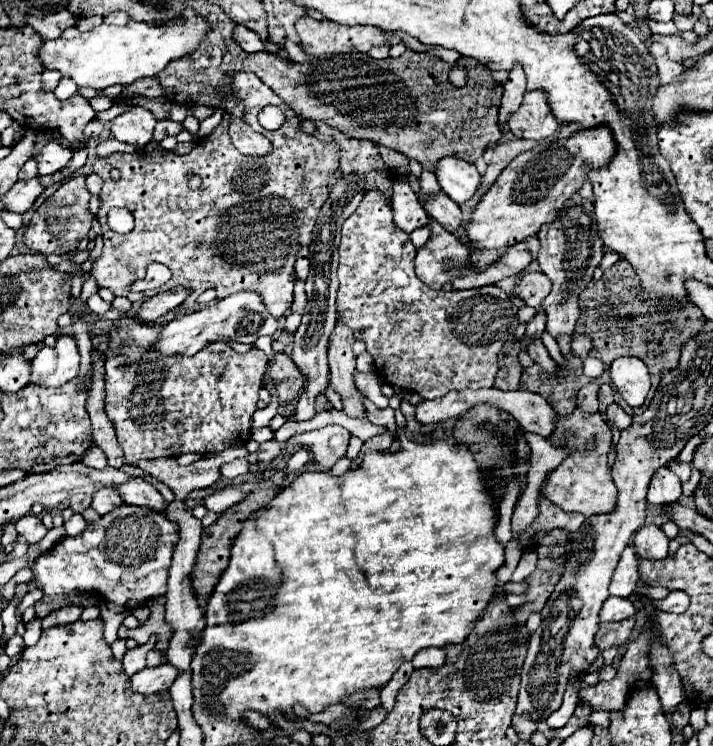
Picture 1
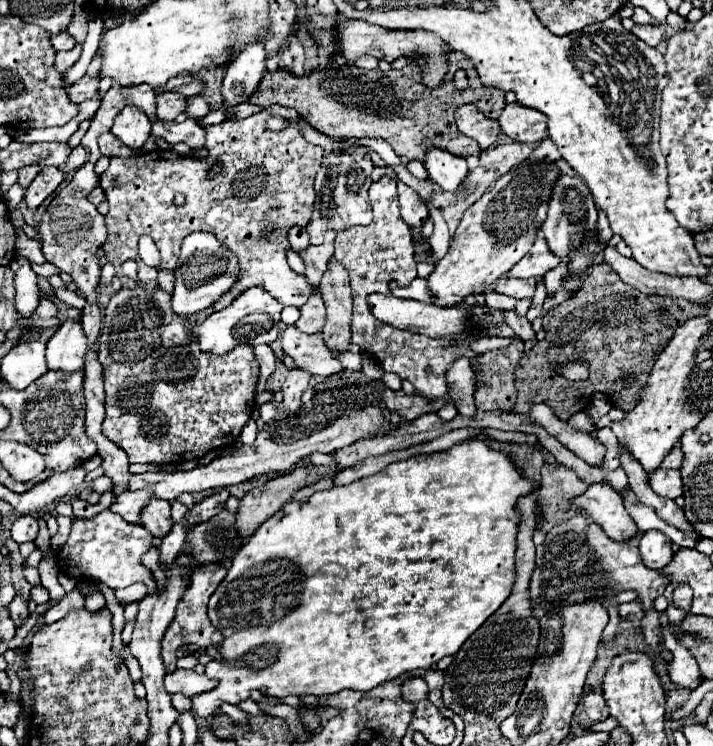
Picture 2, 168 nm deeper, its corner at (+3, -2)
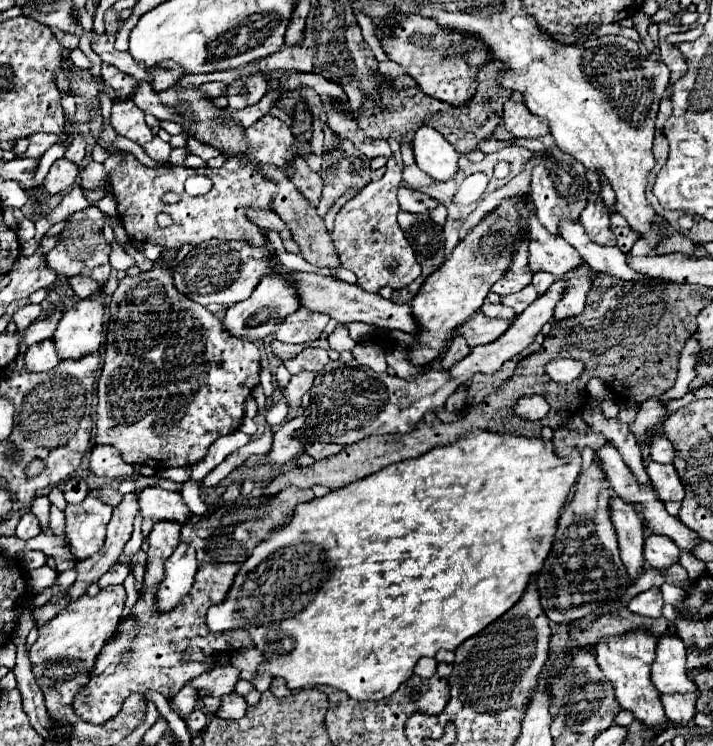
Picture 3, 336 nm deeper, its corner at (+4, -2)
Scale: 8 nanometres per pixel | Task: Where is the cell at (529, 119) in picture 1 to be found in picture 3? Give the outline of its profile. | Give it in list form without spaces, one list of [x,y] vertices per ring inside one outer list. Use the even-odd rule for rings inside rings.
[[[508,99],[504,103],[504,125],[514,137],[538,139],[548,135],[548,121],[544,117],[532,115],[524,103],[516,103]]]

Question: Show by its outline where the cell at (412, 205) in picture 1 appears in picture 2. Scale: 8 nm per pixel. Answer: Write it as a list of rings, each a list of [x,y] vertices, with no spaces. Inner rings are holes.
[[[397,183],[399,189],[399,207],[401,207],[401,217],[409,227],[421,227],[427,217],[429,217],[429,207],[419,199],[419,195],[407,187],[405,183]]]

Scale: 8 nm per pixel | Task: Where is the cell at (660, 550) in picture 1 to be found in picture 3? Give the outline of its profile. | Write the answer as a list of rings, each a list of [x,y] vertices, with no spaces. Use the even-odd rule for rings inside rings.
[[[648,535],[644,543],[644,559],[646,565],[664,571],[680,559],[680,549],[664,535]]]

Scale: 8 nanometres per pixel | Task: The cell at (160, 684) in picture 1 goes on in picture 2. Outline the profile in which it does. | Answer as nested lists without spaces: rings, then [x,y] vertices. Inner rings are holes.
[[[177,669],[165,675],[163,679],[165,691],[167,693],[183,693],[187,697],[193,697],[201,691],[211,691],[217,681],[207,679],[205,675],[197,675],[195,671],[187,671],[187,669]]]

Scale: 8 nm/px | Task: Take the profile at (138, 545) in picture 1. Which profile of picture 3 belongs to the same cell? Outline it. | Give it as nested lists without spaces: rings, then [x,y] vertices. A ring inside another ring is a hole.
[[[90,491],[78,505],[66,507],[66,539],[72,555],[82,561],[104,545],[106,525],[112,517],[112,507],[100,501],[98,491]]]

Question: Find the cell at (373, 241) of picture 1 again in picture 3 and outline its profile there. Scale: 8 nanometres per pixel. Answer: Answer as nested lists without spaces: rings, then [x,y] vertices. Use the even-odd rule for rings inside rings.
[[[394,155],[386,165],[386,175],[378,181],[370,181],[352,201],[348,201],[334,219],[332,243],[342,267],[350,269],[358,277],[358,285],[364,291],[376,293],[380,287],[406,287],[420,276],[420,265],[410,243],[398,227],[396,213],[400,211],[396,189],[402,181],[402,169]]]

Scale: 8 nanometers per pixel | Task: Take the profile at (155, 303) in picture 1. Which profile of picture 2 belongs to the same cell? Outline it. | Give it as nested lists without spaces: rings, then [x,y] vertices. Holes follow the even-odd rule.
[[[195,231],[187,235],[181,243],[181,255],[175,269],[175,291],[171,297],[171,307],[175,315],[191,315],[211,307],[219,295],[229,291],[237,279],[237,257],[217,243],[215,235],[205,231]]]

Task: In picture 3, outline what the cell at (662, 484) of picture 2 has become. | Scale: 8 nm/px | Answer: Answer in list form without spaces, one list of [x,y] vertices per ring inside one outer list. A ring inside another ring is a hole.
[[[648,461],[646,473],[648,473],[660,501],[682,501],[684,499],[684,487],[672,465]]]

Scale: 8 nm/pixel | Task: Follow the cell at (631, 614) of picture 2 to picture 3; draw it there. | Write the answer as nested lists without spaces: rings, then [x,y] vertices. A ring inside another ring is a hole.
[[[652,587],[640,595],[636,595],[630,603],[628,609],[636,611],[636,615],[644,615],[644,617],[660,617],[662,615],[662,593],[658,587]]]

